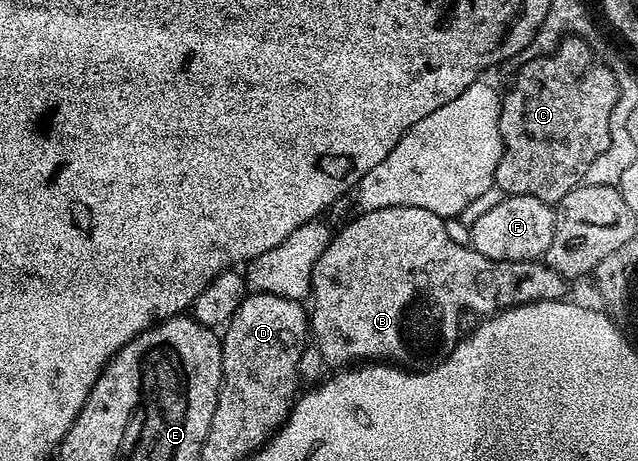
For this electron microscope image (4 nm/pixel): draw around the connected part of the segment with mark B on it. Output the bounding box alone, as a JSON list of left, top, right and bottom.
[311,207,566,371]

